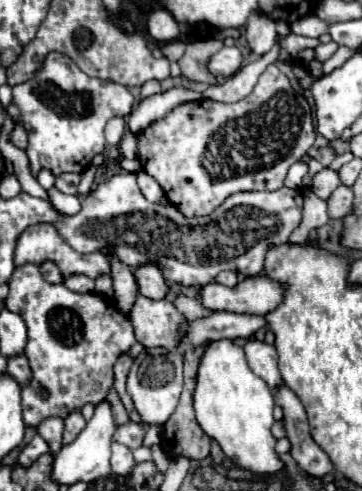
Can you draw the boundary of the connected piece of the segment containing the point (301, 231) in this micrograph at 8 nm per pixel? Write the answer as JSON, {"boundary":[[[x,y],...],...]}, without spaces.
{"boundary":[[[305,190],[305,204],[303,204],[303,222],[299,224],[299,228],[291,234],[289,244],[303,244],[309,230],[323,226],[329,222],[329,214],[327,214],[327,202],[317,198],[311,190]]]}

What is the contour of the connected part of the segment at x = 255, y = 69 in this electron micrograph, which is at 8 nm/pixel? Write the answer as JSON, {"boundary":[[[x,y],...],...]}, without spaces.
{"boundary":[[[275,44],[267,54],[263,54],[259,60],[243,66],[235,76],[227,78],[223,84],[217,84],[217,86],[209,86],[205,92],[203,92],[203,98],[207,100],[217,100],[217,102],[239,102],[243,100],[245,96],[251,94],[253,86],[257,84],[257,78],[261,76],[261,72],[273,64],[281,54],[281,46]]]}

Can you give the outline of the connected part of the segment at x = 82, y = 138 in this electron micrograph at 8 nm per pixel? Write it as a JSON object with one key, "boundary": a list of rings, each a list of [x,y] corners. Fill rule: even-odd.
{"boundary":[[[49,54],[45,68],[29,82],[13,86],[13,102],[21,112],[23,126],[29,136],[27,156],[37,174],[41,168],[51,170],[55,176],[65,172],[85,172],[95,154],[105,152],[105,124],[113,116],[127,116],[133,110],[133,96],[129,88],[111,80],[103,82],[91,78],[77,68],[67,56]],[[53,84],[65,94],[53,94]]]}

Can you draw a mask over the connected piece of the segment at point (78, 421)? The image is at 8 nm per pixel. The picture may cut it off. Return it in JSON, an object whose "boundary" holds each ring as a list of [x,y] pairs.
{"boundary":[[[79,410],[71,412],[67,418],[65,418],[65,432],[63,432],[63,444],[69,444],[77,438],[77,434],[85,428],[85,418],[81,416]]]}

